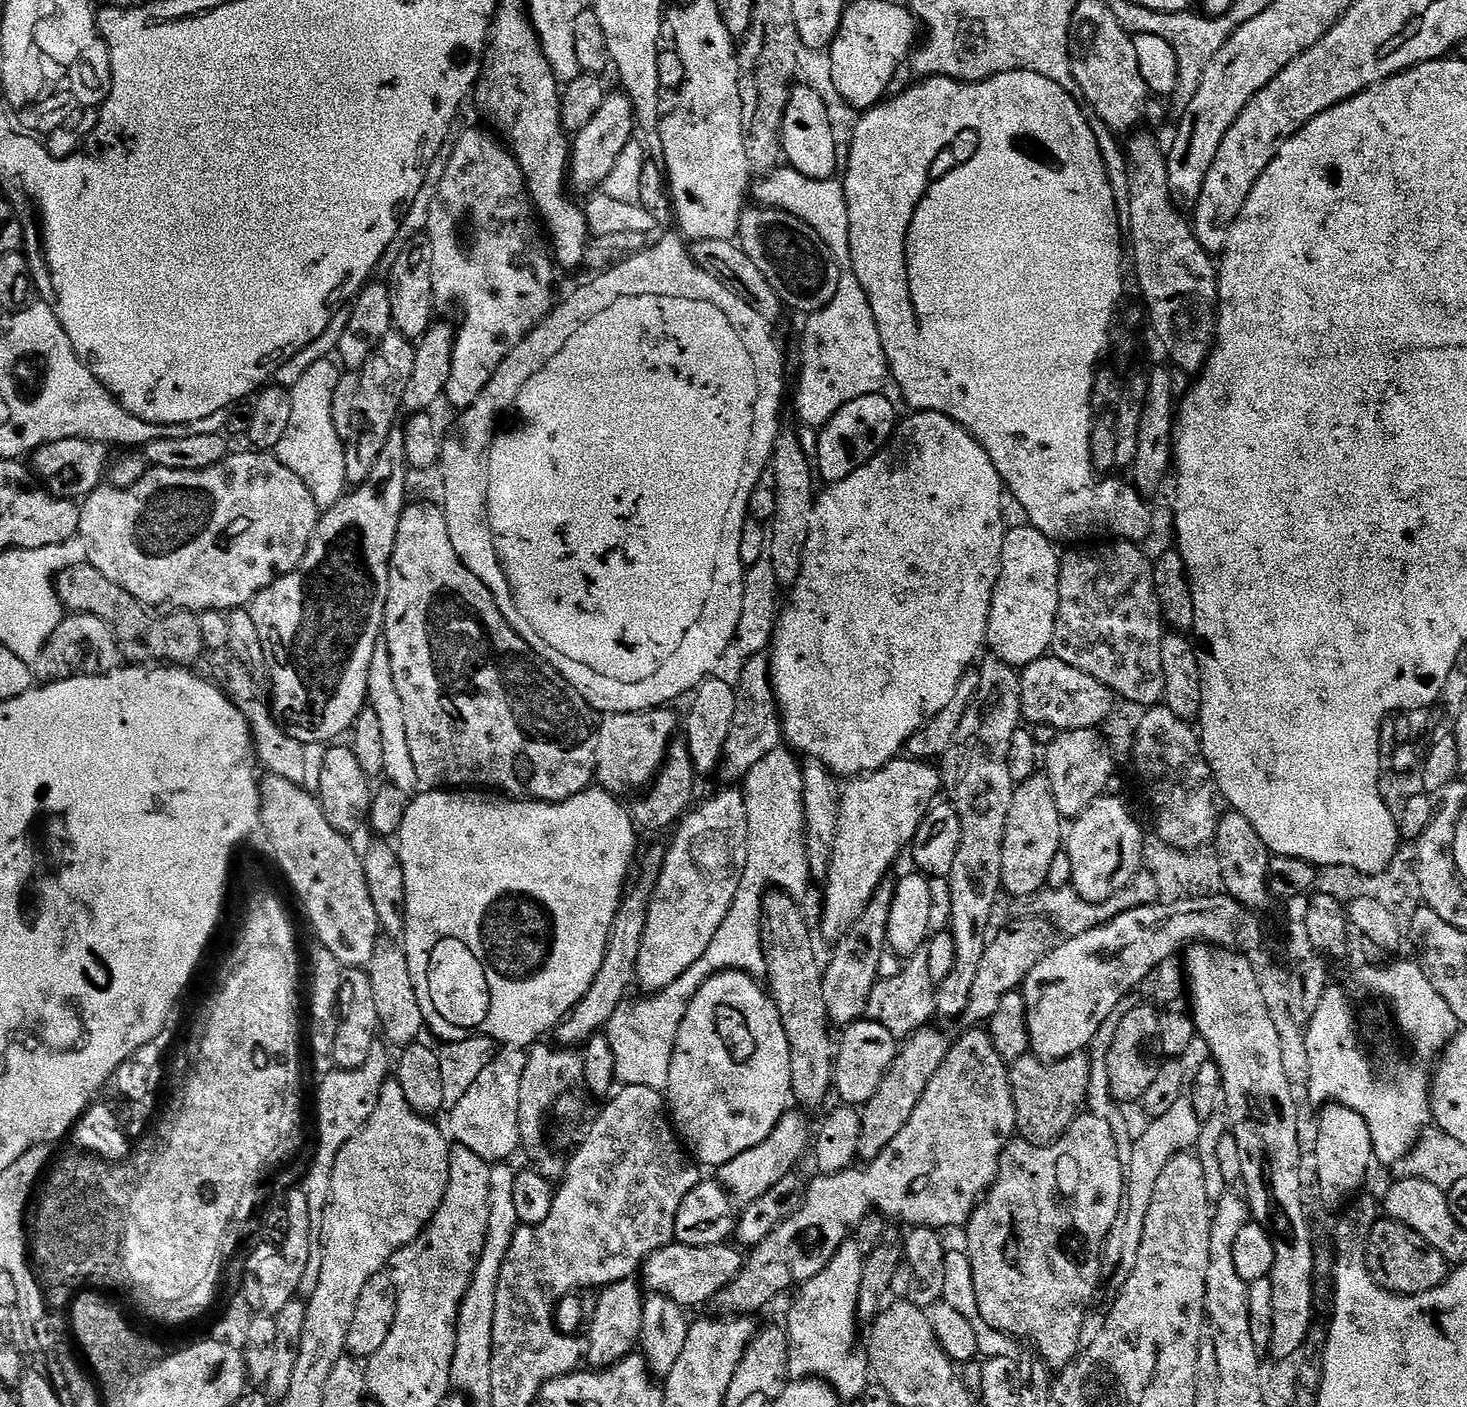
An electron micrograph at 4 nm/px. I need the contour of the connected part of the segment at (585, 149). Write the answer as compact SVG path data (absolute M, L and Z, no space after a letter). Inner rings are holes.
M627 94L605 95L601 109L590 124L575 133L570 144L570 184L573 189L592 194L610 177L610 172L618 161L622 150L633 143L632 128L637 127L636 114L632 110L632 99Z

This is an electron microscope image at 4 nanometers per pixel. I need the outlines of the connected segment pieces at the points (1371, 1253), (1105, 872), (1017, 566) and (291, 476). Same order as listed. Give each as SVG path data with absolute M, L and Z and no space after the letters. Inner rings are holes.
M1381 1218L1372 1227L1366 1245L1368 1272L1387 1292L1399 1292L1402 1296L1417 1296L1434 1290L1450 1275L1450 1265L1426 1238L1414 1234L1410 1226L1402 1226L1396 1220Z
M1105 794L1100 797L1100 799L1095 800L1092 805L1086 809L1085 812L1080 813L1079 816L1075 817L1071 821L1072 829L1070 827L1066 832L1066 854L1068 850L1068 868L1072 871L1072 881L1070 881L1071 887L1074 888L1078 895L1084 900L1087 900L1091 904L1101 904L1105 900L1108 900L1111 896L1118 895L1118 893L1125 891L1132 884L1133 881L1137 879L1138 873L1138 861L1144 852L1144 845L1146 843L1146 837L1140 833L1140 828L1136 825L1136 820L1132 817L1132 812L1119 800L1116 796L1111 796L1111 794Z
M1023 526L1024 528L1009 527L1004 534L1004 545L1002 546L1002 558L1000 559L1000 577L996 583L996 589L992 595L992 605L990 606L990 618L988 619L988 639L986 641L987 647L992 648L991 655L995 659L1006 662L1010 667L1017 670L1023 670L1028 664L1035 660L1040 660L1049 655L1052 647L1052 639L1054 638L1054 630L1056 629L1056 615L1058 614L1058 602L1060 601L1060 561L1061 557L1056 556L1058 551L1057 545L1048 537L1043 536L1038 529L1031 526Z
M247 450L237 454L229 454L218 466L210 466L206 470L166 470L155 466L149 467L140 481L129 488L116 488L101 486L96 488L89 496L83 497L80 504L80 531L79 538L84 540L88 548L87 563L97 568L114 586L122 586L126 594L130 594L139 604L152 610L183 610L193 614L202 612L221 612L227 614L232 609L251 605L262 590L266 590L278 577L290 574L302 562L306 550L320 523L322 511L315 504L310 490L298 474L288 470L274 454L264 450Z

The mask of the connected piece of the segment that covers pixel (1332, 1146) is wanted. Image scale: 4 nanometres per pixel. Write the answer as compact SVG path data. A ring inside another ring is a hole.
M1332 1103L1321 1112L1316 1124L1316 1180L1320 1183L1321 1202L1340 1210L1361 1191L1368 1167L1374 1164L1372 1139L1366 1122L1354 1110Z

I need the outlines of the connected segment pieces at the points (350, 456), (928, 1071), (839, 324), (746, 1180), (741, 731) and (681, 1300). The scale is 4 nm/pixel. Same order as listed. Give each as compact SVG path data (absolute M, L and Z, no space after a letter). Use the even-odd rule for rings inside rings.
M389 334L369 358L372 364L366 361L359 373L361 392L358 396L360 408L364 408L364 415L358 420L358 435L345 454L349 485L359 486L374 470L378 462L378 454L382 454L394 430L395 424L392 423L396 420L396 407L398 409L401 407L406 382L410 382L410 374L414 374L415 357L416 349L411 339L401 334Z
M921 1027L919 1032L912 1033L903 1041L890 1070L882 1078L882 1086L878 1086L874 1098L867 1100L859 1109L861 1118L859 1155L865 1161L871 1162L882 1150L886 1150L886 1146L890 1146L890 1142L894 1142L894 1138L898 1138L898 1130L902 1130L902 1126L910 1122L910 1114L914 1114L918 1102L926 1094L929 1082L934 1078L934 1074L938 1074L944 1059L948 1057L948 1051L952 1049L953 1041L948 1040L947 1034L930 1027Z
M841 271L838 294L834 294L834 302L811 313L810 322L804 328L804 361L800 364L800 376L798 375L800 408L795 415L801 420L801 425L809 429L823 428L830 422L830 418L834 418L834 414L838 414L838 410L842 410L842 406L846 406L846 402L854 402L854 398L877 395L883 389L880 387L889 383L888 359L882 346L878 322L864 287L856 288L859 281L855 272Z
M789 1110L784 1113L778 1126L774 1126L770 1138L766 1138L766 1142L746 1150L746 1154L738 1154L738 1158L726 1162L718 1169L719 1183L723 1184L733 1201L745 1206L762 1198L780 1180L792 1174L796 1168L795 1164L803 1158L804 1151L806 1153L809 1151L814 1132L813 1129L808 1129L808 1120L803 1116L805 1113L800 1110L796 1111L798 1112Z
M757 654L747 657L744 667L738 672L740 684L736 688L736 709L734 710L734 722L730 726L730 734L726 738L726 746L722 757L722 773L728 780L743 781L752 767L766 758L768 754L782 744L782 721L780 709L776 702L776 689L772 687L772 674L770 660L767 655ZM763 722L764 730L758 730L758 723Z
M725 1242L714 1246L686 1246L671 1243L657 1250L653 1256L644 1261L642 1269L643 1283L648 1283L647 1291L672 1299L685 1310L691 1310L695 1304L704 1304L707 1300L715 1301L720 1292L742 1269L745 1257L739 1247Z

